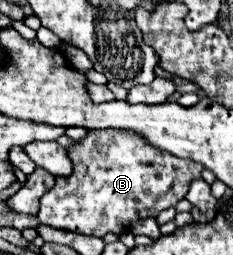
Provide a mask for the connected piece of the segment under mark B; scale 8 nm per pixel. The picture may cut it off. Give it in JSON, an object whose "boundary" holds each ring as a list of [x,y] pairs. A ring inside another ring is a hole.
{"boundary":[[[88,132],[82,140],[68,148],[68,156],[74,164],[70,176],[58,176],[56,184],[42,196],[38,220],[52,228],[70,230],[86,236],[102,238],[108,232],[122,234],[130,230],[130,224],[140,218],[156,218],[162,210],[176,206],[188,192],[188,184],[202,176],[204,166],[192,160],[180,160],[166,151],[148,148],[144,140],[128,136],[128,132]]]}

